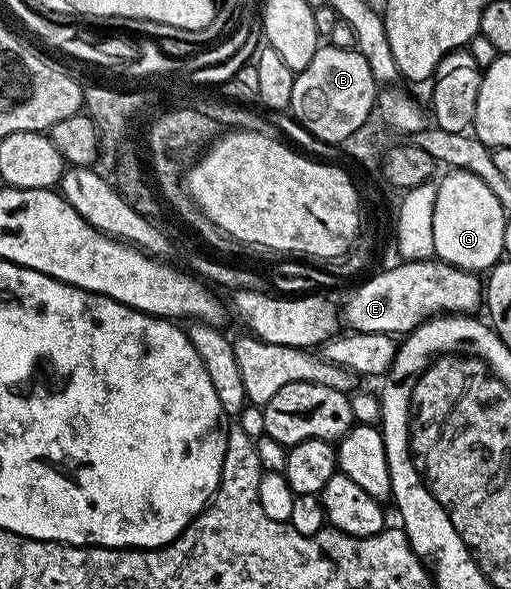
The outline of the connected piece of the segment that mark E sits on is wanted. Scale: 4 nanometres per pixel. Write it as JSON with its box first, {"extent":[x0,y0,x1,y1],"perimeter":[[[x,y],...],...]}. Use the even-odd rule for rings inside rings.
{"extent":[343,258,483,336],"perimeter":[[[432,258],[427,261],[400,261],[397,266],[387,268],[365,281],[343,306],[343,320],[346,327],[361,333],[383,333],[403,336],[429,317],[442,313],[472,313],[483,302],[482,279],[472,271],[461,270],[449,262]]]}

